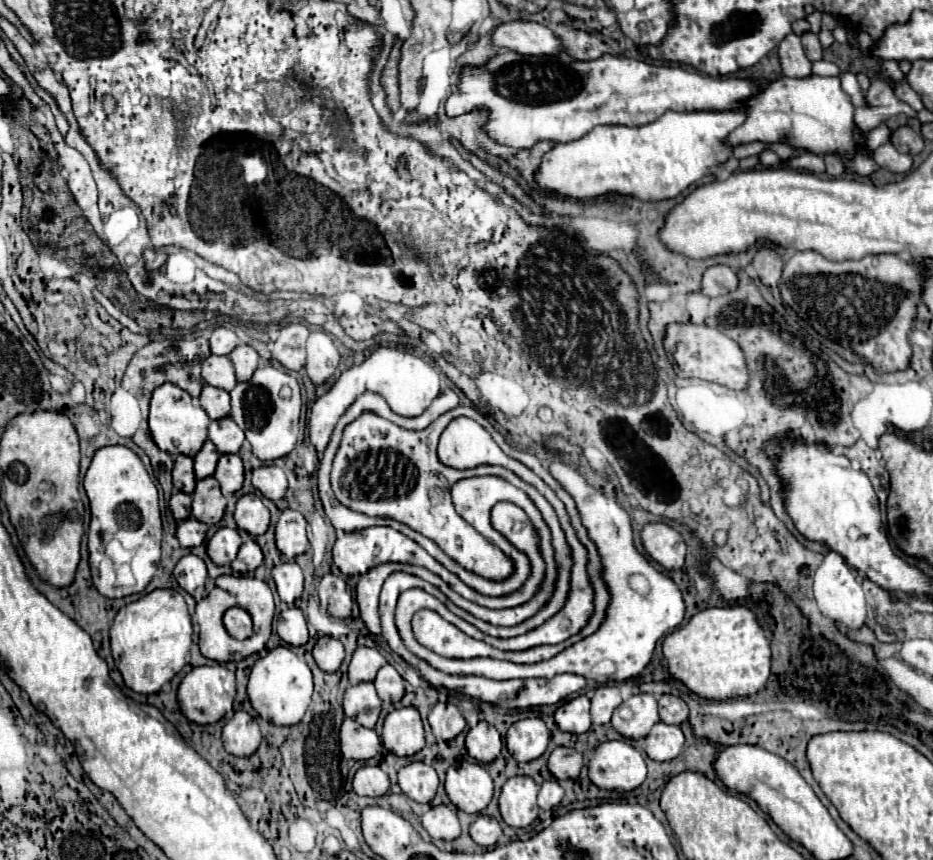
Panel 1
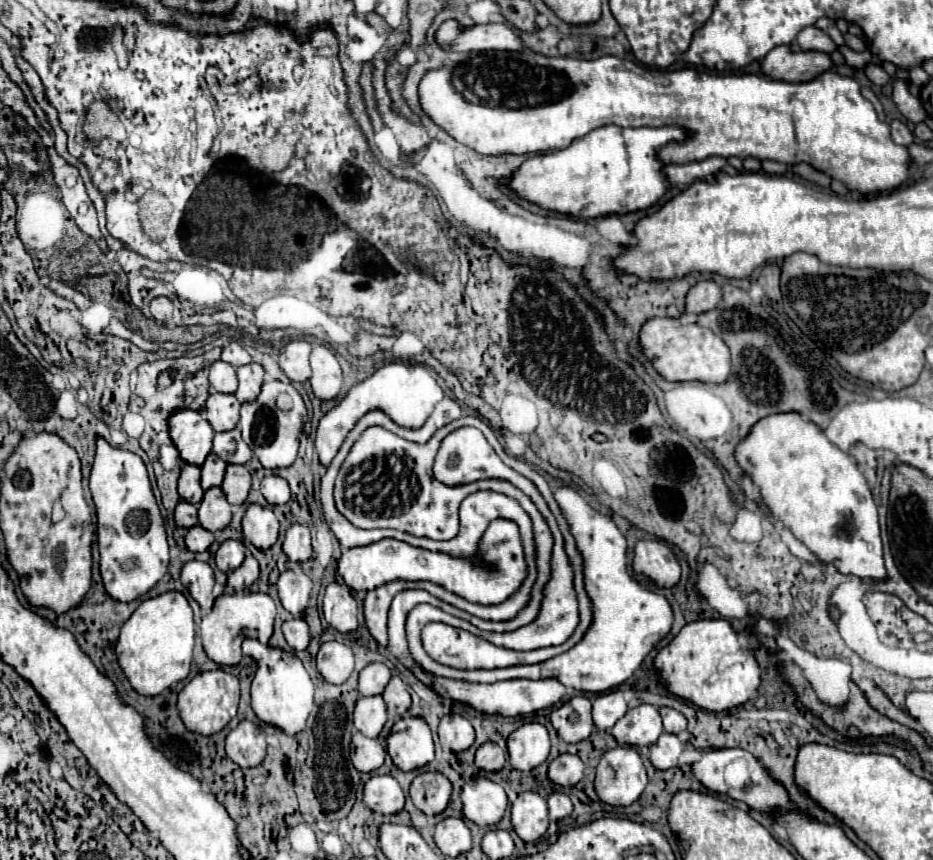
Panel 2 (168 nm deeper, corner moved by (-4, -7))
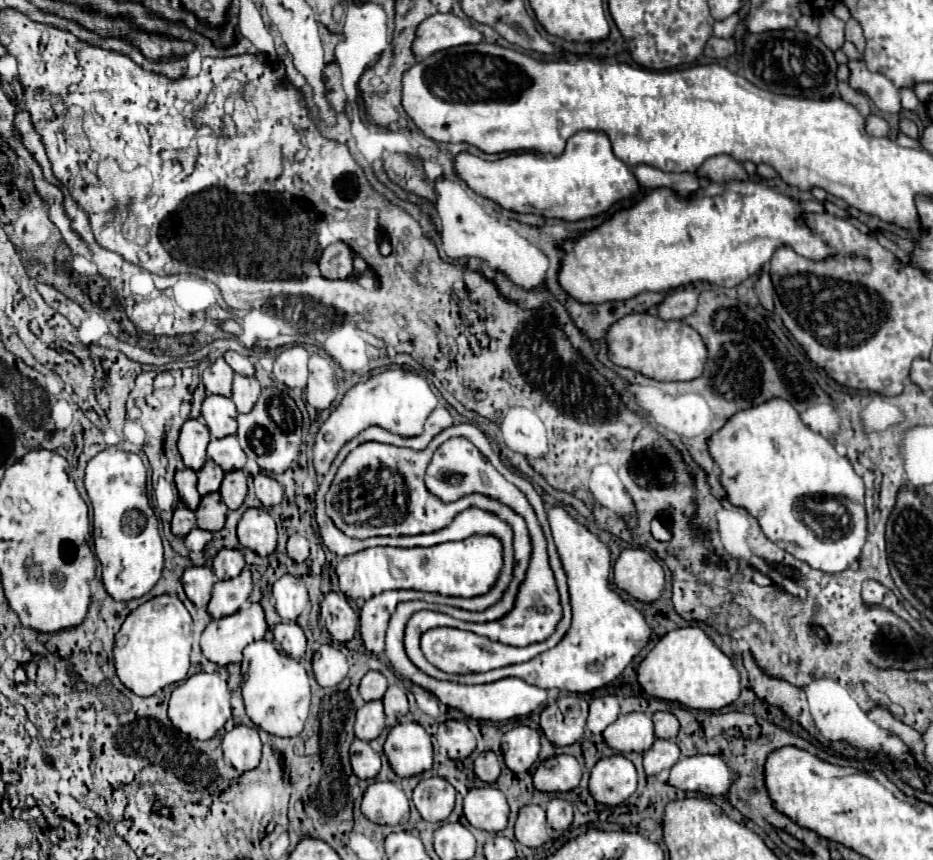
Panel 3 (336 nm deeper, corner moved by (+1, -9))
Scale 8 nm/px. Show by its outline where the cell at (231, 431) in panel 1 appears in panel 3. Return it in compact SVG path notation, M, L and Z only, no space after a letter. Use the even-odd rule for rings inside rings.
M226 436L226 438L212 438L208 446L208 456L224 470L240 470L246 464L246 454L242 452L238 438L236 436Z

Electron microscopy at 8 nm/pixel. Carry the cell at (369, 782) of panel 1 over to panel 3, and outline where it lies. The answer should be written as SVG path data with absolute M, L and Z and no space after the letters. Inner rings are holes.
M374 782L364 792L362 814L374 824L396 826L410 814L410 804L404 790L394 782Z

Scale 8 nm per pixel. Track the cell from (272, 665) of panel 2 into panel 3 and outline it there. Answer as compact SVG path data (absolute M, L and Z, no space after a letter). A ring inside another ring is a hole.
M256 640L244 648L242 698L248 718L274 736L296 736L304 728L310 710L310 682L304 666L290 656L284 658L272 642Z

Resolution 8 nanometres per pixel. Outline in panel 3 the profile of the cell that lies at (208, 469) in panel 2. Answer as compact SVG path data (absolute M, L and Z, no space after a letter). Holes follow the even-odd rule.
M208 460L204 464L204 468L198 470L198 490L200 490L200 494L206 496L210 492L218 492L222 478L224 478L224 470L214 460Z

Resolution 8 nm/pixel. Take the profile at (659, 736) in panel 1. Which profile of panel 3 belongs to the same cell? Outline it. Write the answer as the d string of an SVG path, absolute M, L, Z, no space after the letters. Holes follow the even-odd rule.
M658 738L650 750L644 752L644 772L648 776L672 768L680 758L680 748L674 740Z

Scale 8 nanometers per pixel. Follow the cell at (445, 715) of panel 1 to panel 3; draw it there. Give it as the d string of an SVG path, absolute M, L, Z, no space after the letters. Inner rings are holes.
M446 720L436 732L438 744L448 752L452 760L464 760L476 748L476 738L464 722Z

